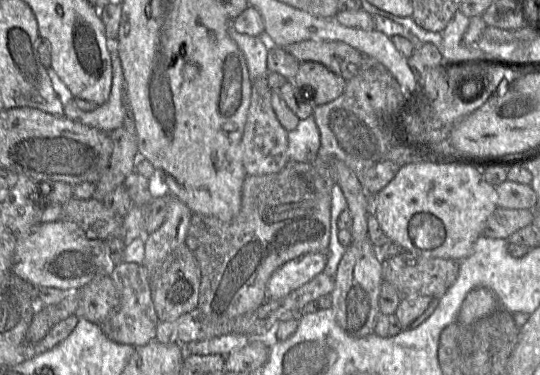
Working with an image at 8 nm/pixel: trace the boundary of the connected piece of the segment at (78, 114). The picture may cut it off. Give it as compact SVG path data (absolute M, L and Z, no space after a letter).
M118 49L110 52L112 62L112 85L108 100L94 111L84 112L73 99L63 104L64 116L85 126L96 128L107 133L123 126L123 83L124 75Z

